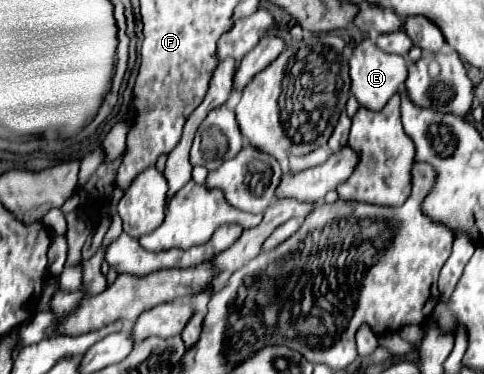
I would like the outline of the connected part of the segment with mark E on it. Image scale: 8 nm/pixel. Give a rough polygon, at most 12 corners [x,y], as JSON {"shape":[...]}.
{"shape":[[371,39],[349,59],[351,93],[381,111],[407,77],[401,55]]}

